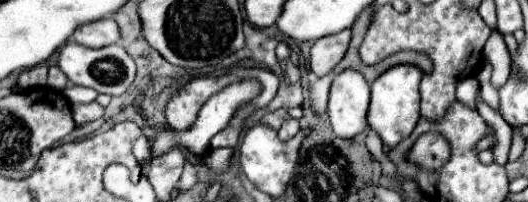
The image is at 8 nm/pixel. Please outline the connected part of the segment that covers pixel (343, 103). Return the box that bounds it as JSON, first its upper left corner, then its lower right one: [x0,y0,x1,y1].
[327,70,369,138]

